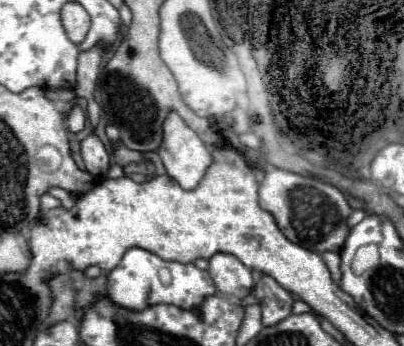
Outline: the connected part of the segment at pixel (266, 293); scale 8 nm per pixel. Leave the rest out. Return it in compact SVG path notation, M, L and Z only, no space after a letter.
M263 274L261 280L255 284L253 294L263 312L263 326L275 326L277 322L281 322L291 314L295 302L291 292L279 286L271 276Z

